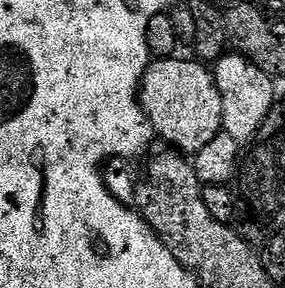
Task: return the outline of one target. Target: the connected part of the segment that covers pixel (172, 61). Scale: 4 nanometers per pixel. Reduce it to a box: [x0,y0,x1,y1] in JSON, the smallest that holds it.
[138,56,224,156]

